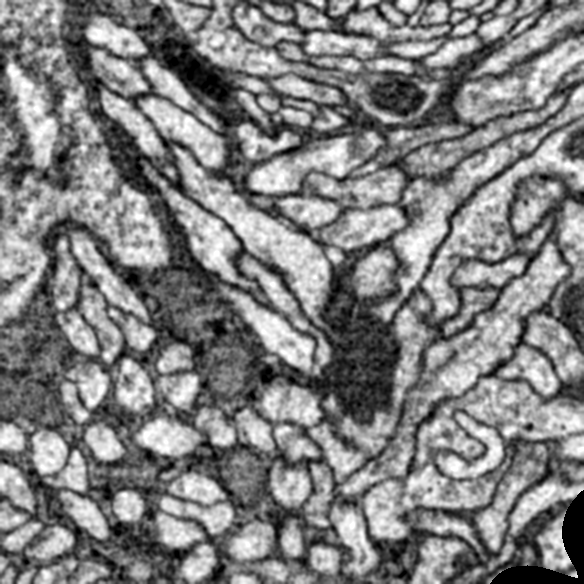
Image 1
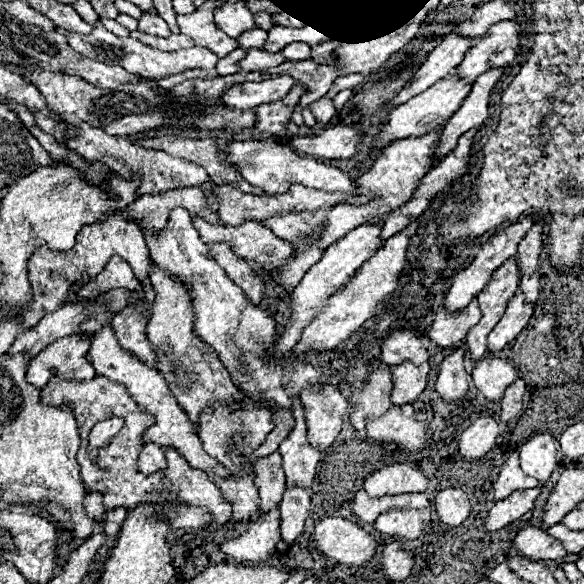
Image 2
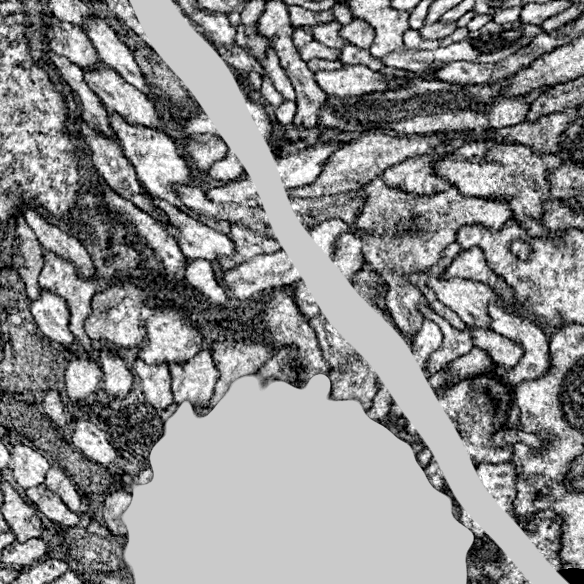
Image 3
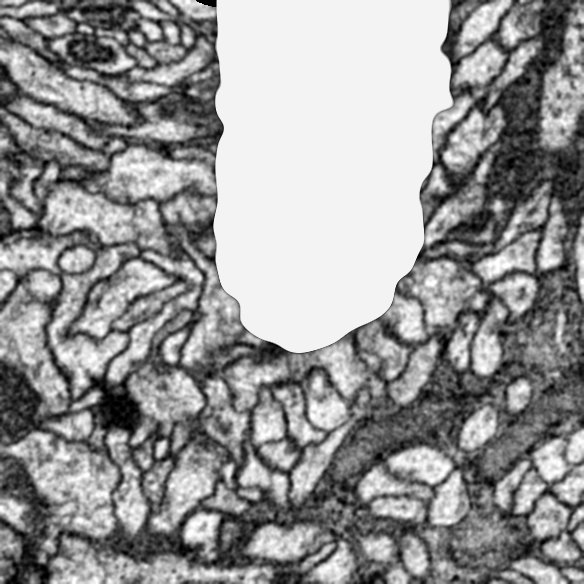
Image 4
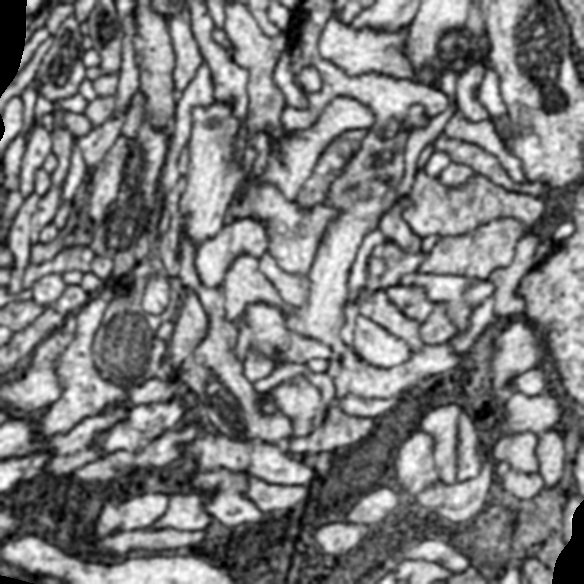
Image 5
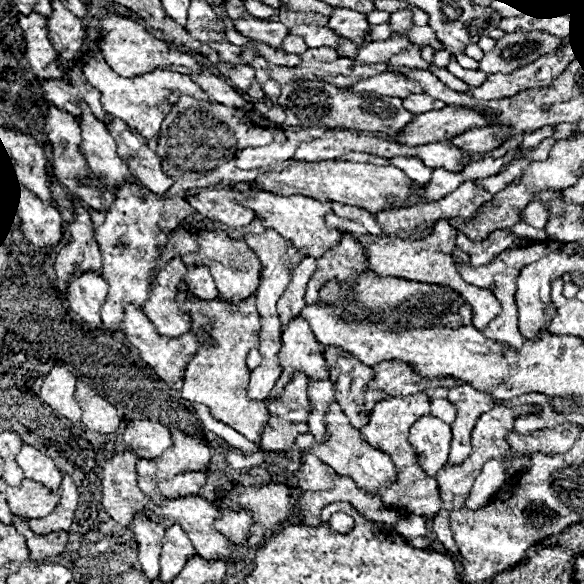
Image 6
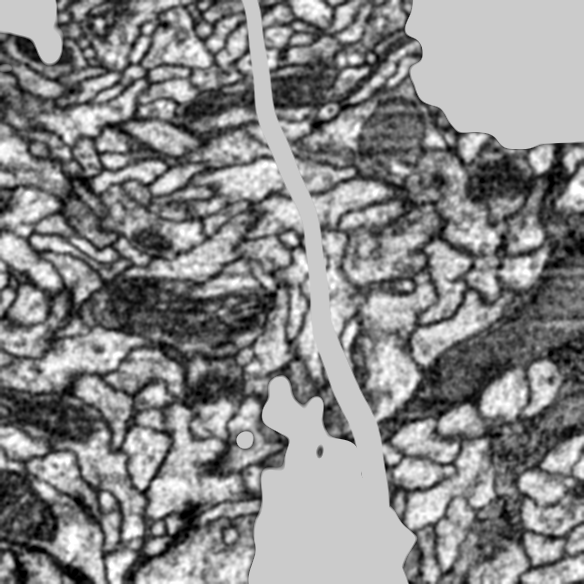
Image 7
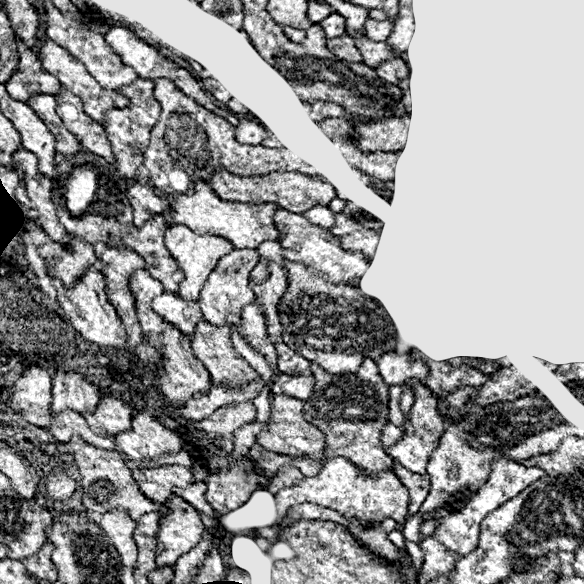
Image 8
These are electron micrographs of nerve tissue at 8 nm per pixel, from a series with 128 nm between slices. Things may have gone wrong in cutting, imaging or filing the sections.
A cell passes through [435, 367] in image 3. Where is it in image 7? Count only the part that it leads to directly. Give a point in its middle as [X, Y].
[179, 486]

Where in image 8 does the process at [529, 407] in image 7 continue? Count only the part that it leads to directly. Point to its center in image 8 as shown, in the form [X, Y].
[31, 398]

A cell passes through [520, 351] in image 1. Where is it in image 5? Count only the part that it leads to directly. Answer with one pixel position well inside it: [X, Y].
[301, 149]

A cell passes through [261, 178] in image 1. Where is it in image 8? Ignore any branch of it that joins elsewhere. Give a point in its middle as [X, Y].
[197, 255]

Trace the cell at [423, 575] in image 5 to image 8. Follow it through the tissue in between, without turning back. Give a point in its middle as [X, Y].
[25, 479]

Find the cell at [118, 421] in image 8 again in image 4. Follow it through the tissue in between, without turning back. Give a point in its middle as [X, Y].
[425, 463]

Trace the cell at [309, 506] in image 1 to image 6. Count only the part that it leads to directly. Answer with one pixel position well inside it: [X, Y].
[279, 435]

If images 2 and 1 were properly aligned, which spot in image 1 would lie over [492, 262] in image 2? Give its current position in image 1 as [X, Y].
[91, 262]

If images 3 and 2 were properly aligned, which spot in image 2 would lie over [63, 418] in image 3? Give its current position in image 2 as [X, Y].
[507, 409]

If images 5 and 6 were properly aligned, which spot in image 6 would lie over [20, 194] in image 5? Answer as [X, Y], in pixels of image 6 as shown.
[327, 5]

